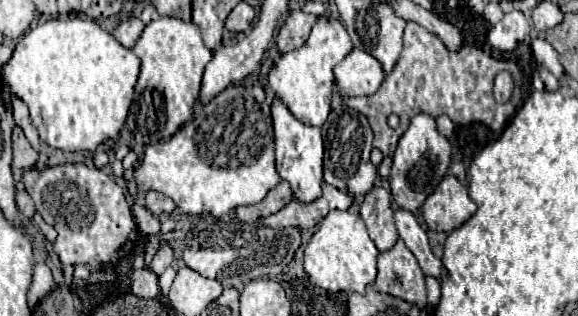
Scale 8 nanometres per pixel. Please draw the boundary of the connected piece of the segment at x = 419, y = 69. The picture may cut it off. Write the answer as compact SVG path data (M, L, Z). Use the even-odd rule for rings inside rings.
M412 21L404 29L404 49L394 69L386 75L384 87L380 87L372 97L342 97L344 105L366 115L374 131L374 147L378 147L384 155L394 155L398 139L408 129L410 119L418 113L426 113L432 119L448 115L456 125L484 123L492 131L502 131L510 123L520 101L522 101L522 73L516 63L498 61L474 45L464 45L458 51L450 51L434 33L426 31L424 27ZM500 71L512 73L516 89L508 103L498 105L492 99L490 105L490 83L494 83L494 77ZM392 113L400 117L398 129L390 129L388 125L388 115Z

